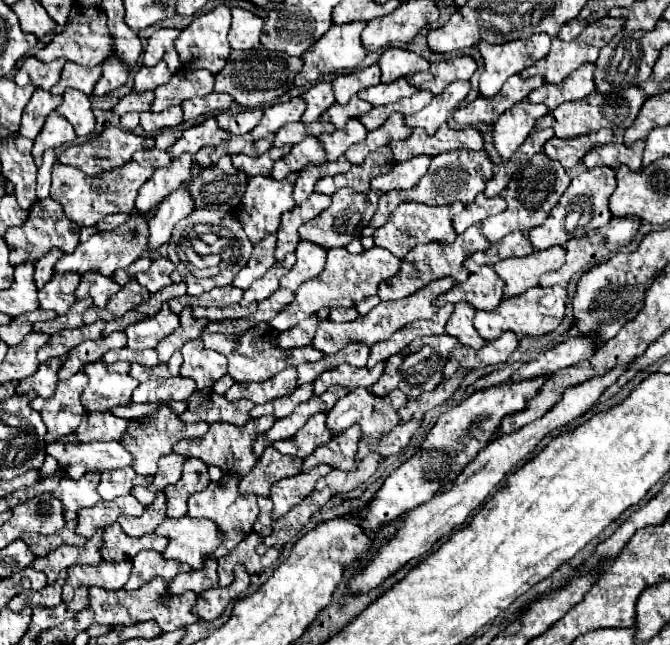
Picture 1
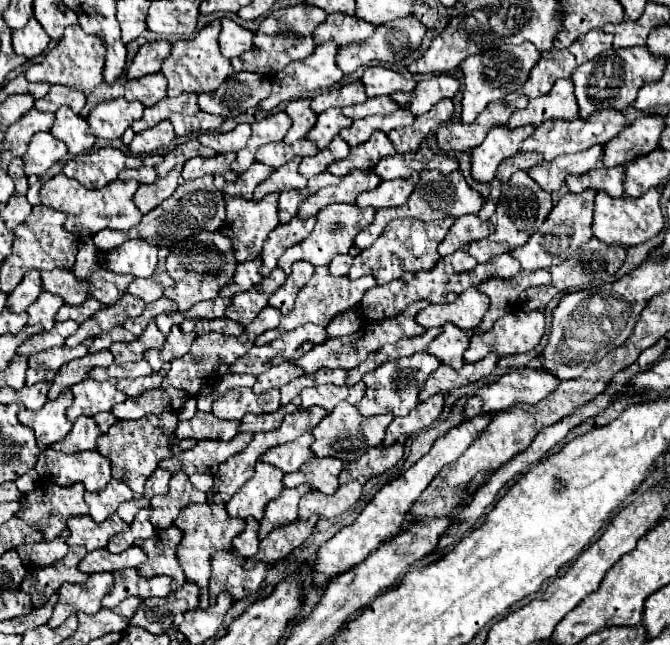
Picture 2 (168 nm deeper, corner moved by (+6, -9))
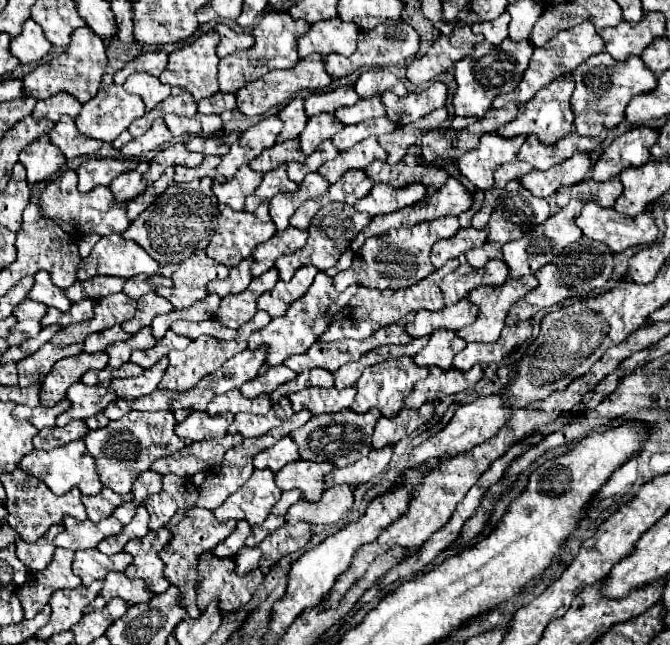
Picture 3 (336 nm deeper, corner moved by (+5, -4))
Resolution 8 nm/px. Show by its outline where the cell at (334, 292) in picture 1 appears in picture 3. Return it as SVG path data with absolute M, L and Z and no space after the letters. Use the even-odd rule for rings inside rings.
M319 271L315 275L309 291L307 291L307 295L303 295L303 299L297 299L295 303L291 303L291 307L287 309L283 317L273 319L271 325L255 331L249 337L249 347L255 349L255 347L261 347L261 345L269 345L271 347L271 351L267 355L269 365L281 365L289 355L305 353L317 341L317 337L327 329L327 323L331 323L329 307L331 307L333 301L337 301L337 297L339 297L339 291L335 291L333 279L327 273Z

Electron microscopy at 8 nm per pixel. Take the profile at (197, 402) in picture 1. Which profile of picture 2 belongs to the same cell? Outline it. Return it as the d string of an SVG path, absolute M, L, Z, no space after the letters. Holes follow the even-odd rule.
M196 412L192 420L180 422L176 428L176 436L182 438L194 438L194 440L232 440L232 436L238 432L238 426L234 422L218 420L210 412Z

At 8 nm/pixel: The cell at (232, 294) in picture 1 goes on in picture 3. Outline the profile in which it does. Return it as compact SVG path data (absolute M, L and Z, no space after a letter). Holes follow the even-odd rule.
M207 295L201 301L195 301L191 307L181 311L171 311L169 317L175 319L187 319L187 321L203 321L203 319L215 319L215 311L219 309L221 297L219 295Z

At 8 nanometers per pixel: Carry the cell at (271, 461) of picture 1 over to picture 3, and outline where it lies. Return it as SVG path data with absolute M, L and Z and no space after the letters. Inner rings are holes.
M255 469L251 479L243 487L239 487L239 491L235 491L235 495L229 495L229 499L221 507L217 507L213 513L221 521L245 519L251 525L259 525L267 519L271 507L279 501L279 497L281 497L281 491L279 491L279 487L275 487L275 473L267 471L267 469Z

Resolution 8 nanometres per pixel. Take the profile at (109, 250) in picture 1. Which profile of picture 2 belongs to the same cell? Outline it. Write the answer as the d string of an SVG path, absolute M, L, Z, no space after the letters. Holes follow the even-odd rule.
M70 270L42 272L42 290L60 296L64 304L76 306L88 298L88 284L78 282Z

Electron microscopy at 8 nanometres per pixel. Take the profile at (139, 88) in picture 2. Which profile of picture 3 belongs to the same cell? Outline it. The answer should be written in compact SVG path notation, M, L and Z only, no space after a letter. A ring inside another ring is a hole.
M135 73L125 81L125 91L139 95L147 107L147 111L151 111L159 101L167 99L171 93L171 87L163 85L157 77L153 75L143 75L143 73Z

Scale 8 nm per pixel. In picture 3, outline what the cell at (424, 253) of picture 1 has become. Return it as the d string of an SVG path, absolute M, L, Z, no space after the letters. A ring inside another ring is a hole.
M433 277L423 279L423 281L415 283L415 285L405 287L405 289L399 289L399 291L387 291L385 295L383 295L381 289L359 287L359 291L351 297L349 307L345 307L343 311L339 311L335 315L335 319L329 323L327 331L319 337L319 341L337 341L337 339L343 339L343 337L349 337L349 339L365 339L373 331L399 321L409 311L419 311L419 309L439 311L443 307L445 307L443 295L439 293L439 285L437 285L437 281Z

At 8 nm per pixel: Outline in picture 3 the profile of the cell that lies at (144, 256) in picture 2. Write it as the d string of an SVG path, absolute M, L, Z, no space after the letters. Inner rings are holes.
M105 235L93 247L91 255L81 261L77 279L85 281L95 275L113 275L113 277L133 277L133 275L155 275L159 263L149 257L149 253L135 245L133 241L123 239L121 235Z

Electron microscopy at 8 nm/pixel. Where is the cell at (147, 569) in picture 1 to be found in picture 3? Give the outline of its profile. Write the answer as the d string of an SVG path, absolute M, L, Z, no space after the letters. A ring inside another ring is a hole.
M113 571L113 573L107 573L107 575L105 575L105 579L103 579L103 589L101 589L101 593L97 595L97 599L87 607L87 611L103 609L113 597L121 597L121 599L125 599L129 605L135 605L135 603L153 599L155 593L153 593L153 591L147 591L147 583L143 583L143 579L131 579L131 577L127 577L125 573Z

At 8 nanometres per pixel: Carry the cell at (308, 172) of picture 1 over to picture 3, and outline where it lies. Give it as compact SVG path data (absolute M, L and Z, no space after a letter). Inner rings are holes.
M287 192L275 195L275 199L271 199L269 213L271 213L271 219L275 221L275 225L277 225L279 231L283 231L283 229L289 227L289 219L295 213L293 197L293 193Z

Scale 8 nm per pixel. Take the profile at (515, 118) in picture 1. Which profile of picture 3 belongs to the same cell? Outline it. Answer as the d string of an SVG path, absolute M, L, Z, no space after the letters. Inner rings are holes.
M485 133L475 149L467 151L463 157L457 159L457 167L475 187L487 191L493 187L495 169L503 163L513 161L523 141L525 135L519 135L515 139L503 139L501 135Z

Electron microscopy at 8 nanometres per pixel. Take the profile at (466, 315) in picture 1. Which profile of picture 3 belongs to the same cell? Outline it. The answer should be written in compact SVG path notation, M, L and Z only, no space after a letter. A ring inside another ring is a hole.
M439 329L439 331L431 333L429 343L413 359L415 359L417 365L425 365L425 367L433 367L435 365L435 367L441 367L441 369L451 369L453 357L465 345L467 343L463 343L463 339L459 339L455 335L455 331Z

